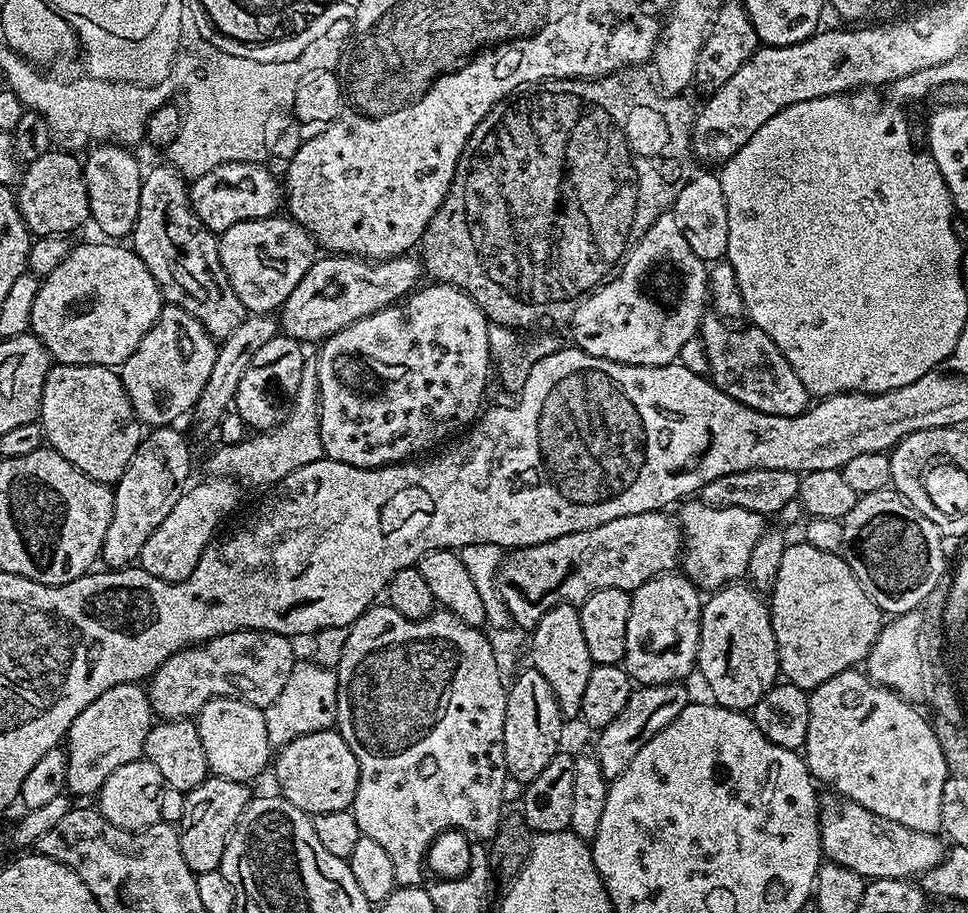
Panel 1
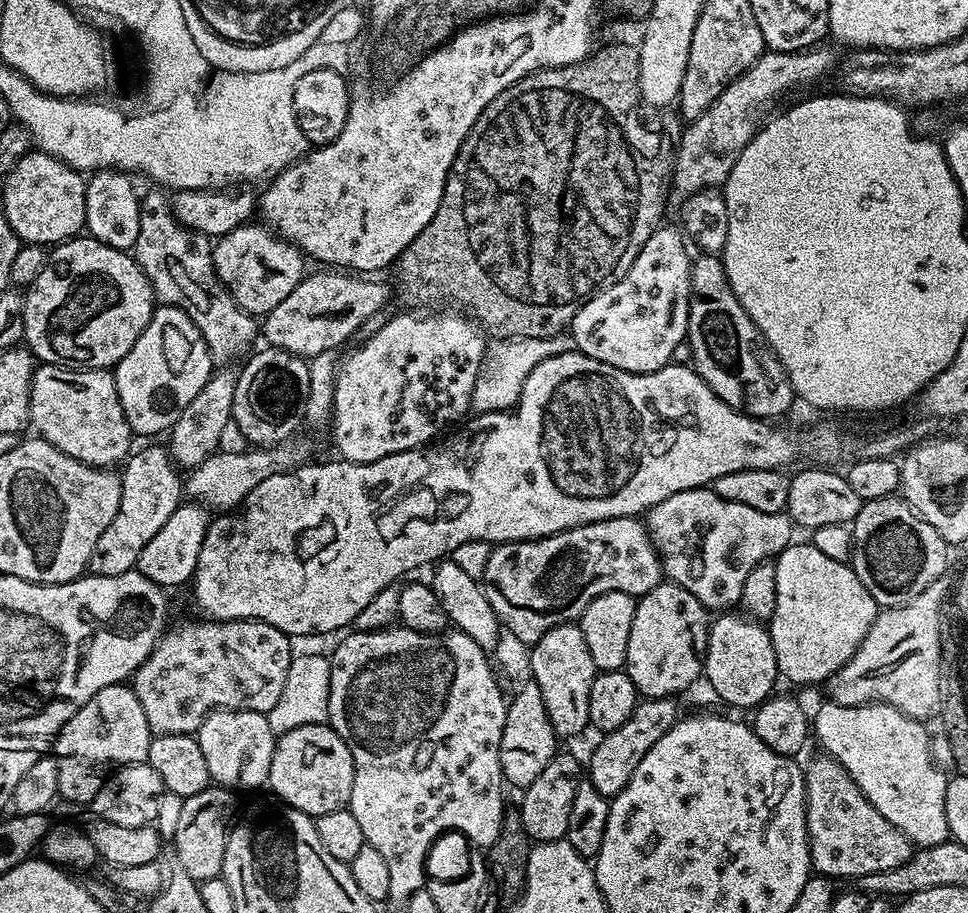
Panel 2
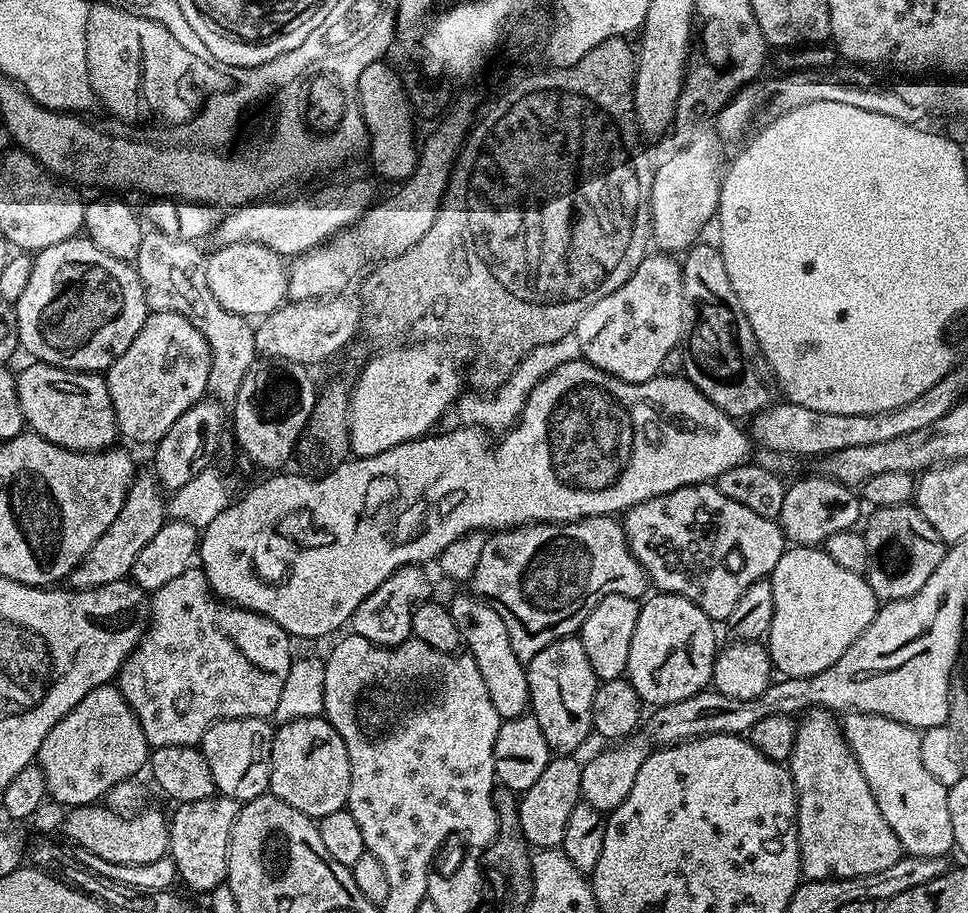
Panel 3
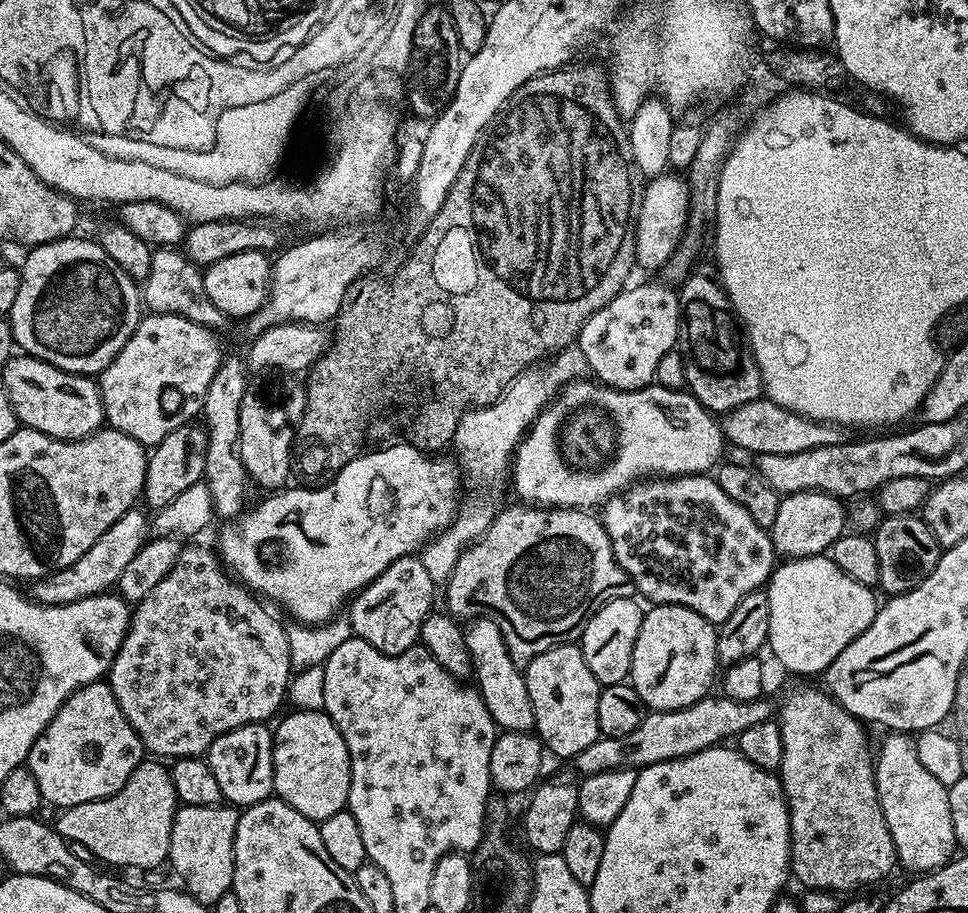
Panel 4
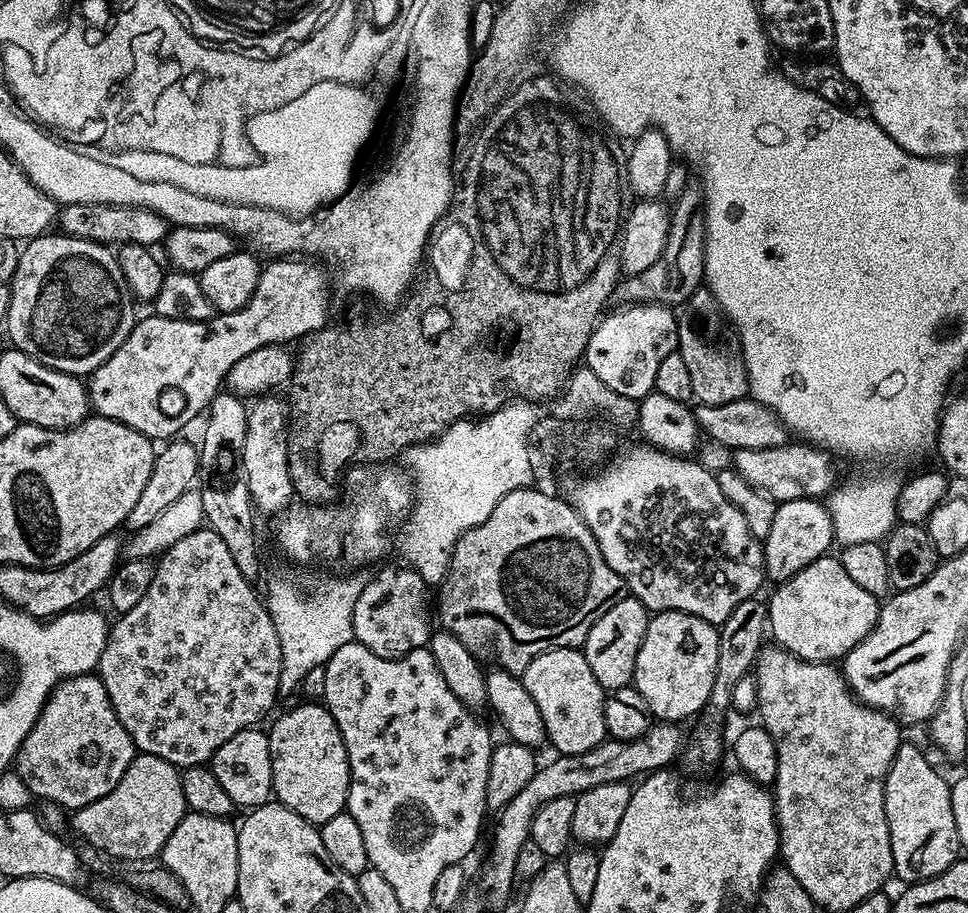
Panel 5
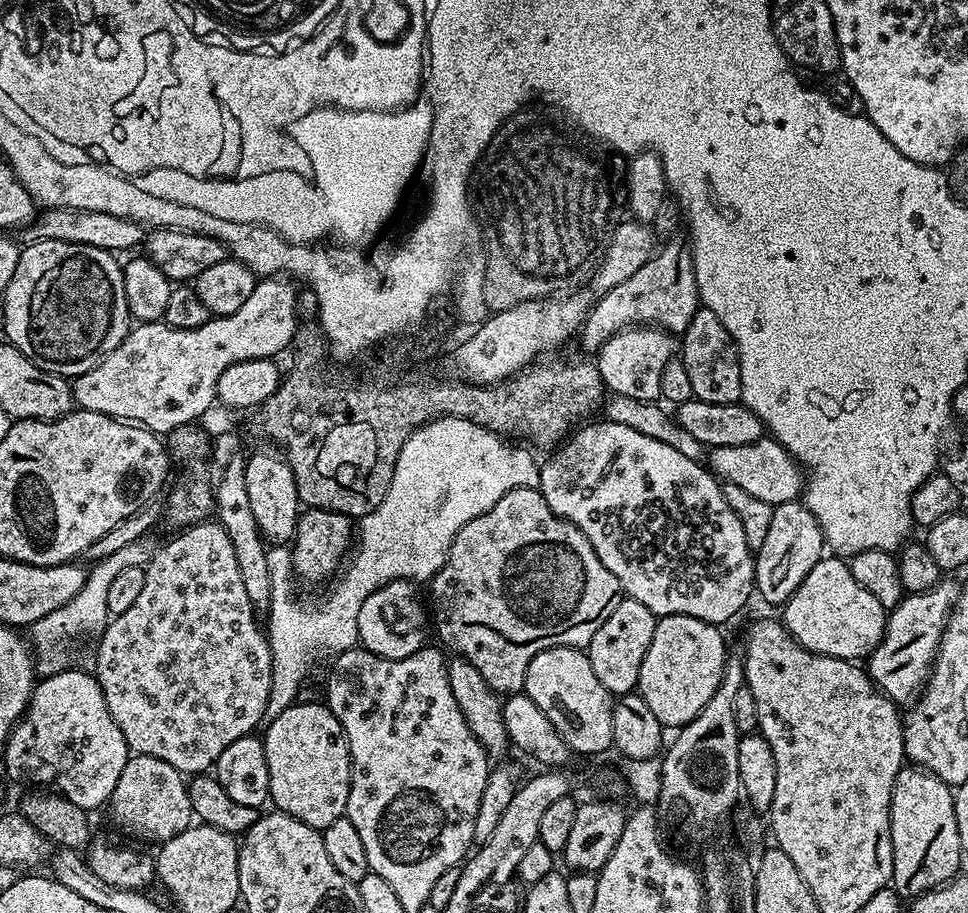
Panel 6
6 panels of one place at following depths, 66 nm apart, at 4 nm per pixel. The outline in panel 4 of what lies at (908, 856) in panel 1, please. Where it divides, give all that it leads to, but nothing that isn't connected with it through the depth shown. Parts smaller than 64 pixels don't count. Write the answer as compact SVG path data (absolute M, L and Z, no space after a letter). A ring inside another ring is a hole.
M823 687L817 688L792 688L784 696L784 701L778 704L778 723L782 734L782 762L778 769L778 775L788 803L788 813L790 814L790 838L792 839L792 863L790 872L805 885L805 889L820 888L824 892L834 892L837 894L852 894L857 890L864 890L867 884L876 884L888 871L897 867L896 847L890 838L890 830L886 826L886 818L882 814L880 805L880 795L876 789L876 766L874 763L873 749L868 749L868 736L865 725L856 717L851 716L846 709L839 704L835 698L828 695Z

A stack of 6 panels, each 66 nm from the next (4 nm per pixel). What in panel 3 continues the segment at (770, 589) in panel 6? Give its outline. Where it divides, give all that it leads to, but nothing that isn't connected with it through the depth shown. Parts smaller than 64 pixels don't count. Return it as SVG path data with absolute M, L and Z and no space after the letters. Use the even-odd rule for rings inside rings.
M822 474L790 484L785 501L782 502L782 514L778 518L785 539L799 547L815 547L827 540L830 534L853 529L862 509L861 499L853 492L849 485L838 483Z

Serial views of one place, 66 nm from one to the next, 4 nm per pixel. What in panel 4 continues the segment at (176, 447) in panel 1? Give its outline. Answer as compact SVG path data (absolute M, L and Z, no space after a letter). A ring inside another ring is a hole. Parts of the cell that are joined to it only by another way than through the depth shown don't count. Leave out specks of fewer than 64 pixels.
M134 507L122 514L122 518L118 518L118 522L114 522L114 526L110 526L110 530L106 530L106 534L102 534L102 538L98 538L98 542L94 542L94 546L90 546L90 550L86 550L82 558L78 558L78 562L53 572L43 580L35 581L31 585L31 599L37 604L69 604L115 589L122 578L122 570L126 570L128 563L134 559L134 554L138 554L138 550L150 536L149 517L144 517L140 511L139 507Z

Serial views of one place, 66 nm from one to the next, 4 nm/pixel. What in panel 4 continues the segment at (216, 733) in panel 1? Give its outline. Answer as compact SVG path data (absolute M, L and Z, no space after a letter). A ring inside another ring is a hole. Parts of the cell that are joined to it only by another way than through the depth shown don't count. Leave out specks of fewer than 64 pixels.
M267 723L247 724L238 726L238 730L230 730L218 738L209 746L206 759L210 766L210 774L218 781L218 786L222 789L224 800L232 806L247 806L257 804L269 799L273 795L272 779L274 778L274 754L272 746L274 743L274 732Z

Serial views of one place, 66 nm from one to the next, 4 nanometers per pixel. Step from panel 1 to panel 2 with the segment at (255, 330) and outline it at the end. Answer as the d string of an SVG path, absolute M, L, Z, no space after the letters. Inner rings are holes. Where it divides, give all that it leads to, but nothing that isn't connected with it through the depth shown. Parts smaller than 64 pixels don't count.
M224 366L217 367L213 371L206 386L202 386L202 390L198 390L198 394L194 394L194 402L190 402L190 406L186 406L186 410L182 410L182 414L167 433L168 455L171 456L177 469L197 468L221 447L220 439L223 438L224 431L232 424L232 403L236 389L237 373L228 371L232 370Z

